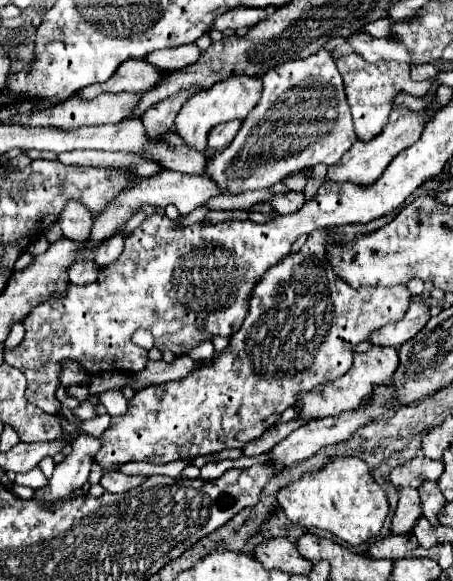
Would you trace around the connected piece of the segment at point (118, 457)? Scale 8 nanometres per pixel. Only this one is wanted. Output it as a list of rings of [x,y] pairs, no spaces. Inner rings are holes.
[[[336,228],[313,231],[298,252],[283,257],[261,278],[249,298],[249,314],[241,330],[233,334],[225,352],[217,354],[207,366],[193,370],[183,380],[137,390],[129,402],[129,412],[121,418],[111,418],[109,428],[101,434],[101,450],[95,454],[95,462],[103,470],[109,470],[127,462],[165,464],[179,458],[221,452],[225,448],[243,448],[269,430],[301,390],[313,390],[313,386],[323,386],[329,378],[345,374],[353,364],[355,344],[367,340],[373,330],[401,320],[409,308],[411,294],[405,286],[355,290],[347,282],[341,282],[341,278],[329,270],[329,262],[321,262],[325,258],[325,242],[335,242],[335,233]]]

